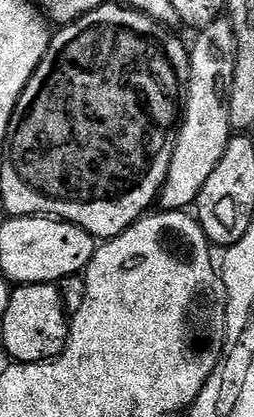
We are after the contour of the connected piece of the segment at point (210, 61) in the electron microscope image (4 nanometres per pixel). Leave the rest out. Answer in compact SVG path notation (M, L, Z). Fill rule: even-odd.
M220 16L196 34L199 35L196 36L195 43L192 41L189 46L191 78L185 91L185 105L181 110L181 125L177 130L173 160L157 199L158 209L163 212L183 212L198 203L201 188L205 188L209 176L213 176L213 168L221 164L221 156L225 156L225 148L233 136L227 103L233 84L233 72L237 68L237 36L233 32L233 24L226 17Z

